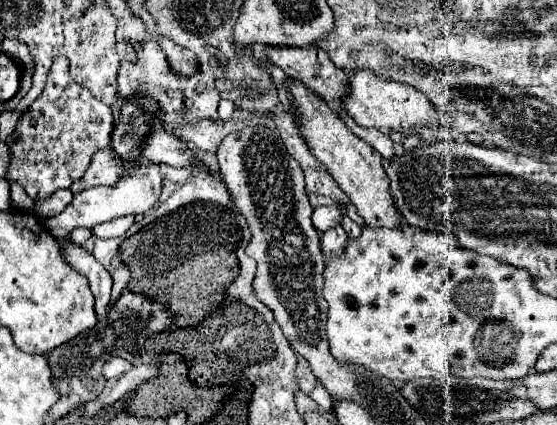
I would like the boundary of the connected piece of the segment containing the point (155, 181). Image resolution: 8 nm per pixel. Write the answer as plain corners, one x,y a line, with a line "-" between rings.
141,161
141,167
137,171
131,171
131,173
125,173
121,179
119,179
119,185
115,187
91,187
87,191
79,191
73,195
71,203
65,207
63,213
59,213
57,217
49,219
49,229
51,229
51,235
55,237
67,237
67,233
71,229
77,229
77,227
87,227
87,229
93,229
95,225
101,225
105,221
111,221
115,217
121,217
121,215
139,215
139,213
145,213
149,211
155,201
159,199
159,193
161,193
161,173
159,173
159,167
153,165
153,163
145,163

